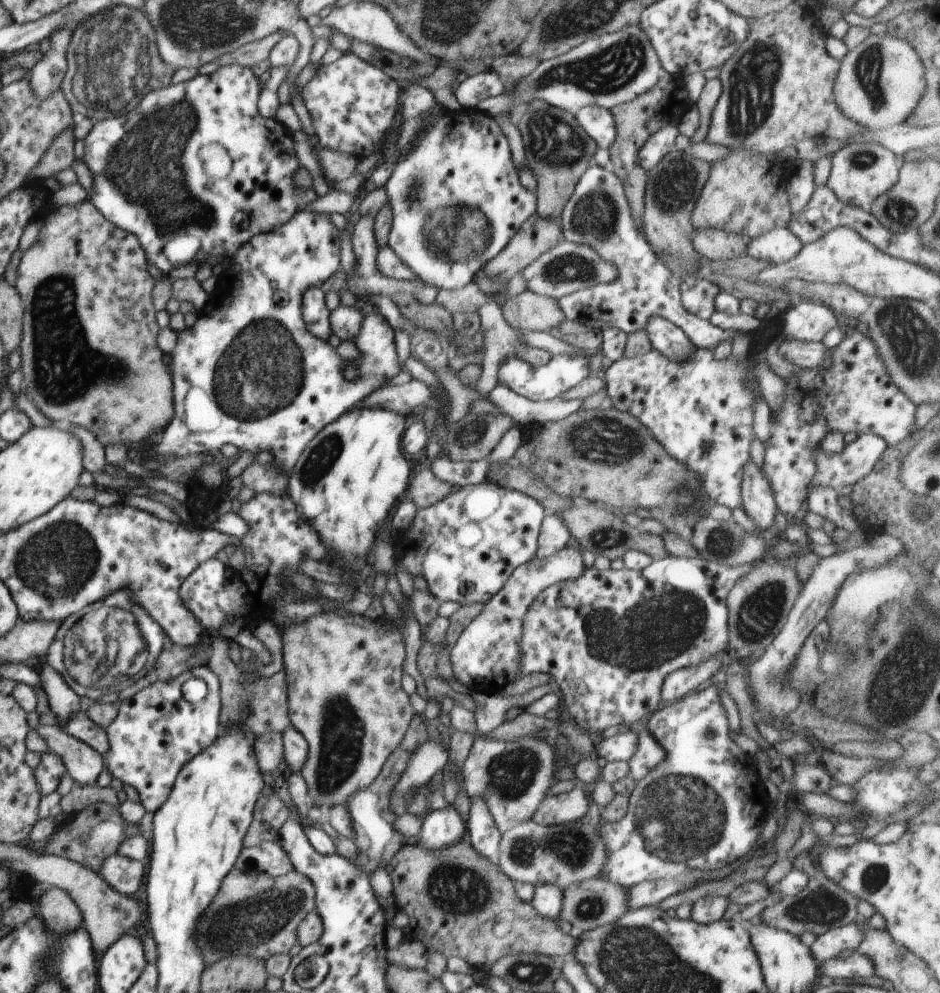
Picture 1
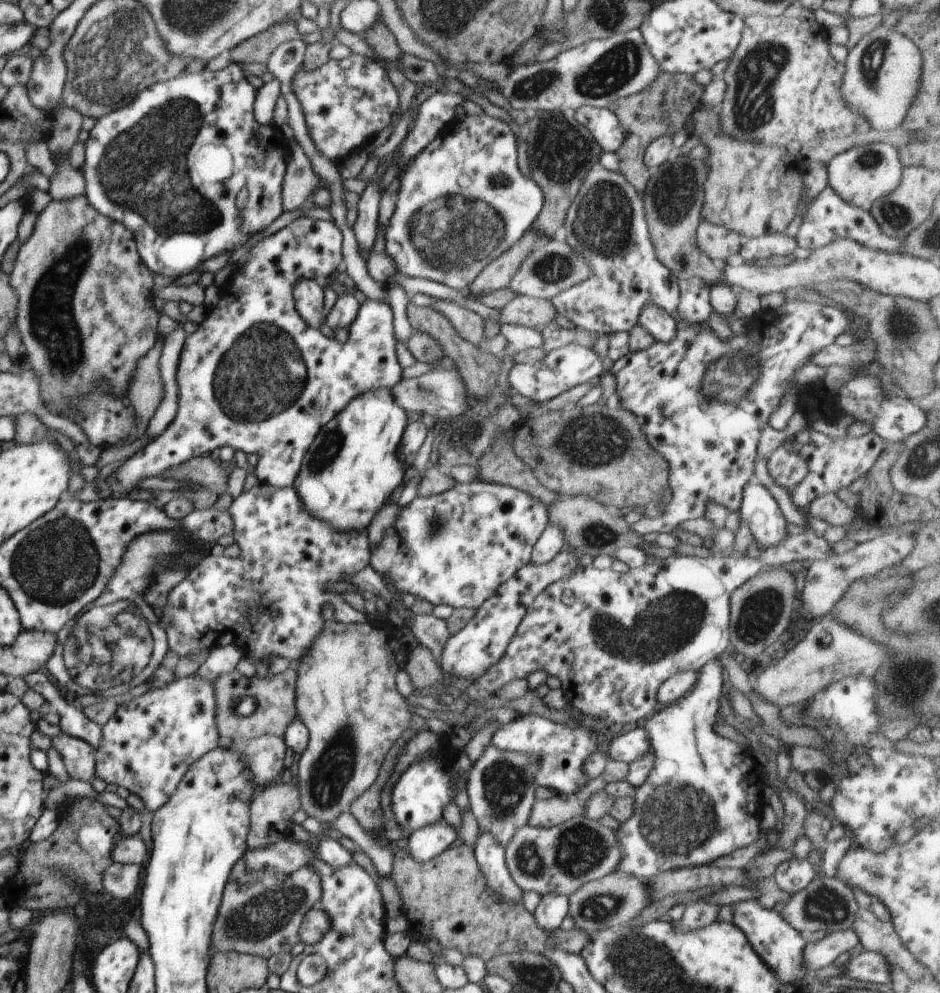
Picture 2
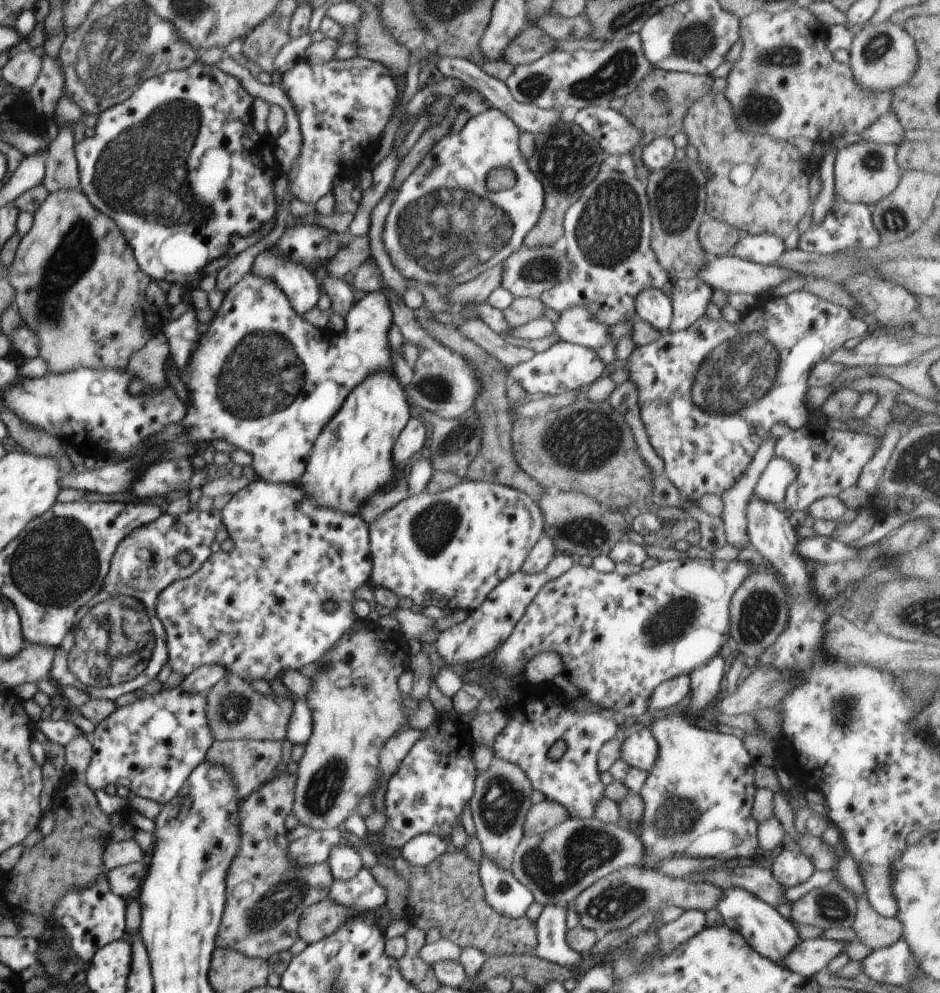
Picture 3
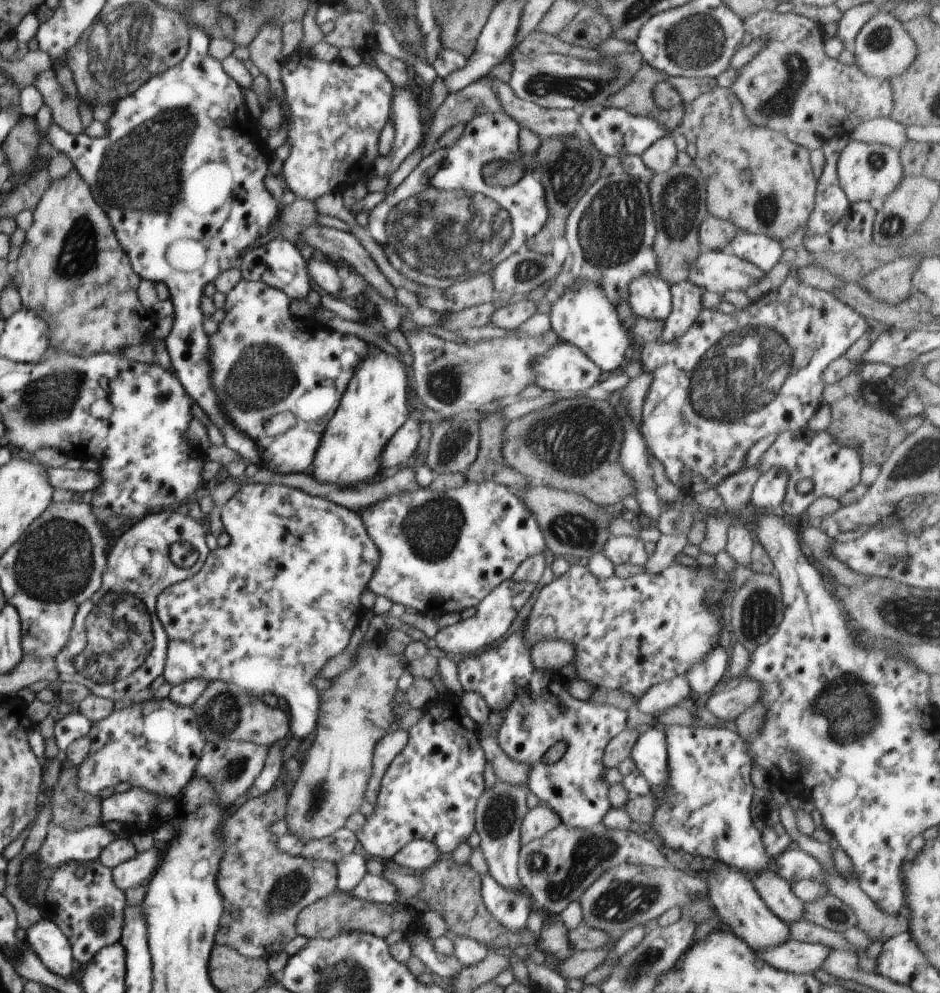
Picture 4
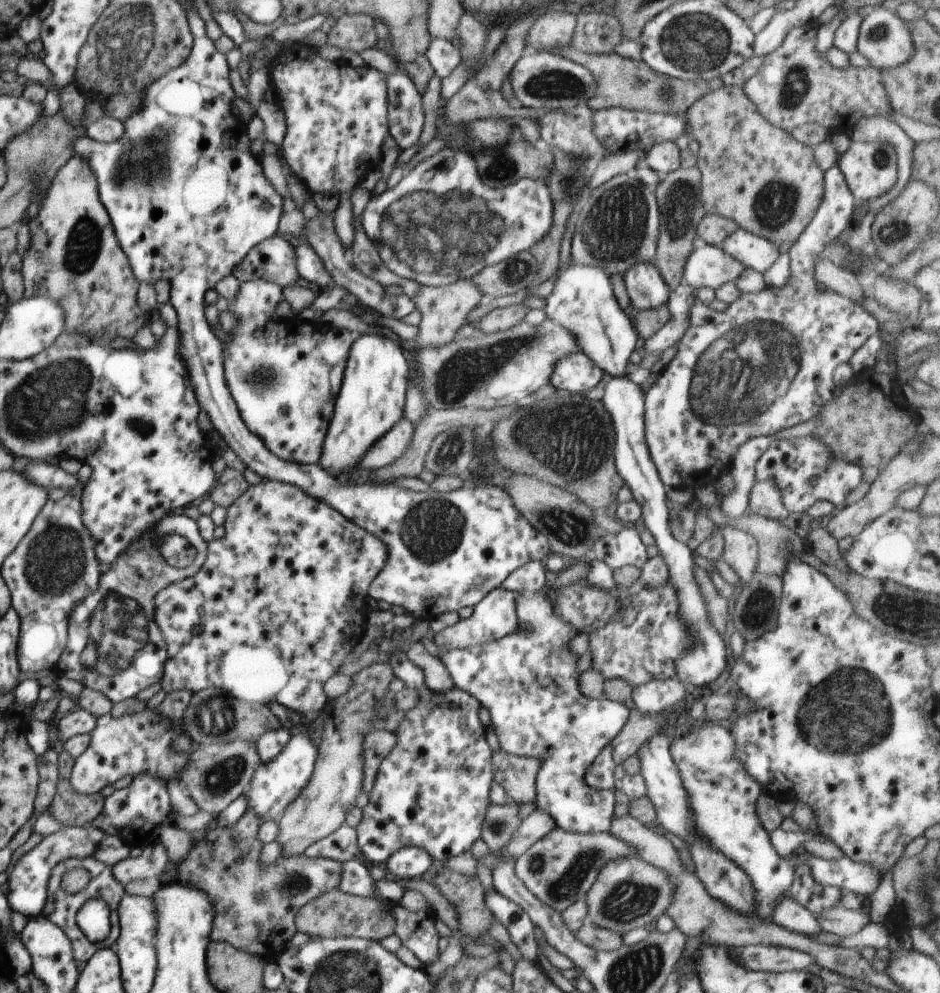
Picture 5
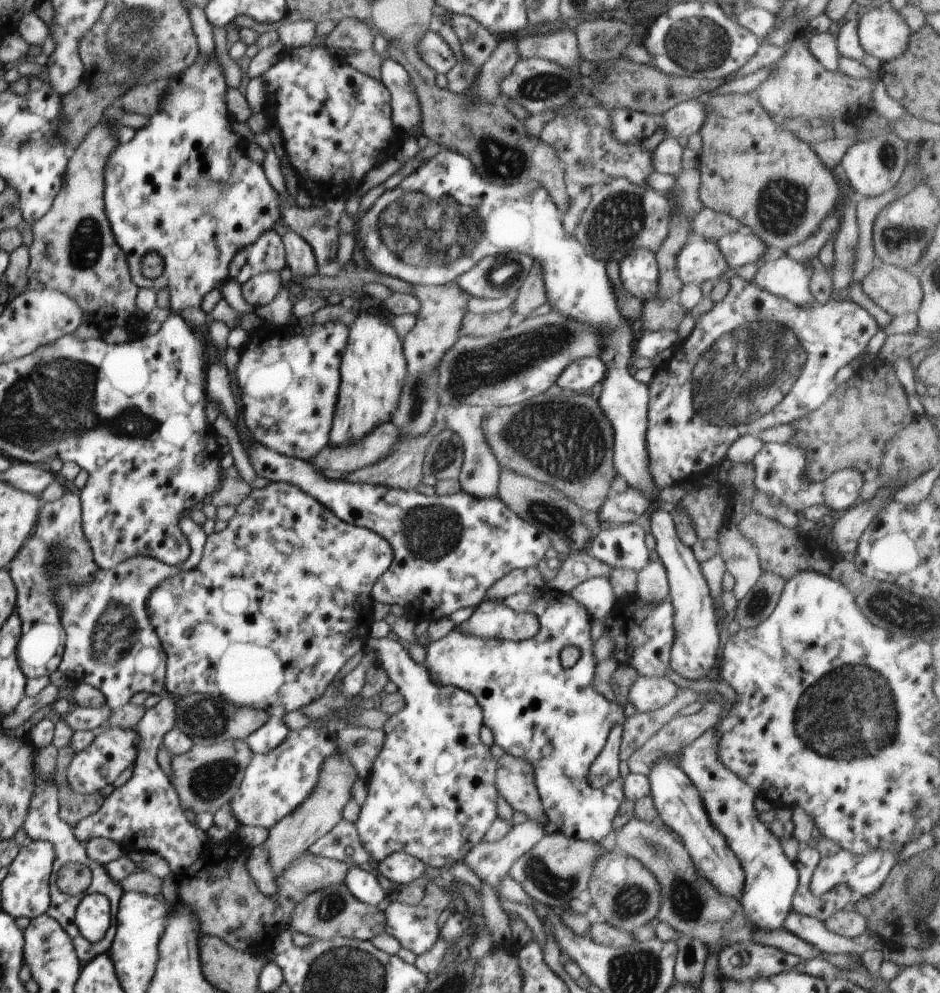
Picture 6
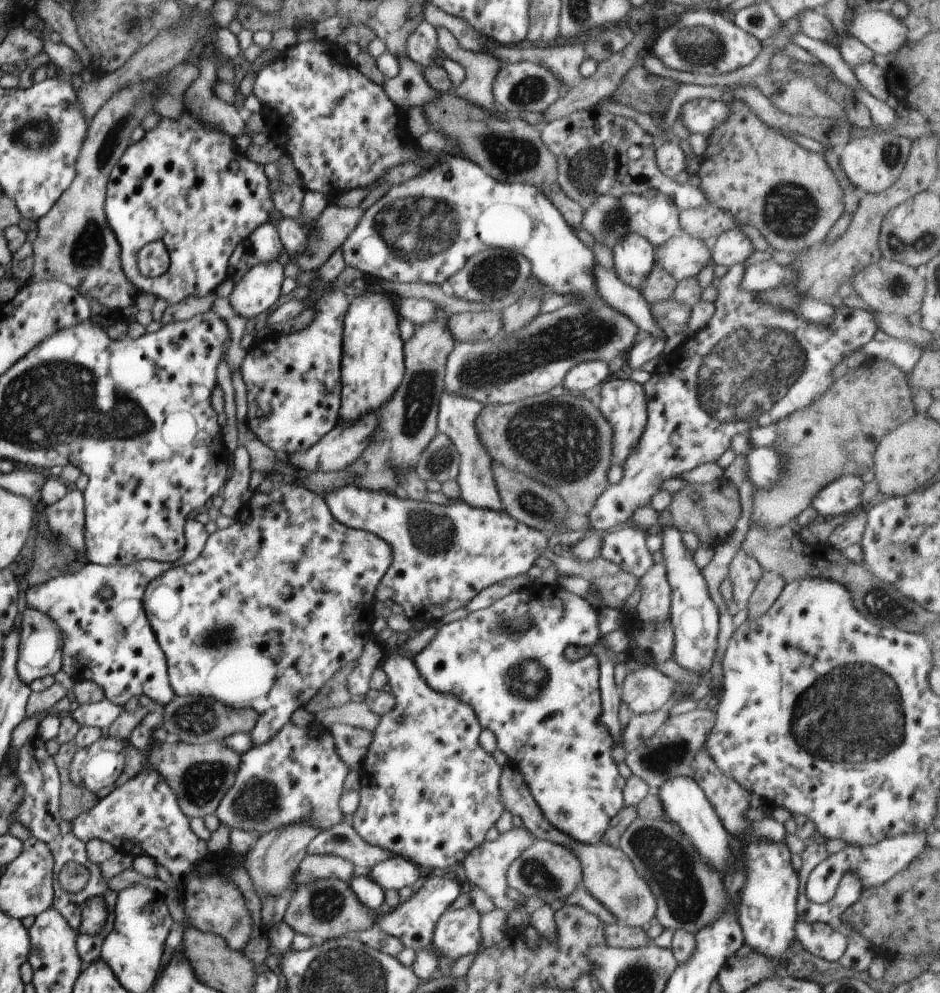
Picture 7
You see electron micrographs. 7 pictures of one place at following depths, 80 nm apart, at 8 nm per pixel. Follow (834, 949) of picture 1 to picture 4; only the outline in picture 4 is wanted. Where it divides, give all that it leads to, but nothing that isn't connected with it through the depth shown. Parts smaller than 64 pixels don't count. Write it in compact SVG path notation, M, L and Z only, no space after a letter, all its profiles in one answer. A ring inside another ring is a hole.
M792 938L784 944L765 951L754 951L754 957L762 959L778 970L796 974L814 975L823 968L826 957L830 954L829 946L807 943Z

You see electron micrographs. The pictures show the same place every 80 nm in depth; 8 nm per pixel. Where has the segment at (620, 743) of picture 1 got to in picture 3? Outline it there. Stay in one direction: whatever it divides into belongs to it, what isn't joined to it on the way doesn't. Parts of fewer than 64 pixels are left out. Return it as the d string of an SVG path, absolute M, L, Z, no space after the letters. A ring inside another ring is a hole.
M644 728L628 736L622 742L620 748L620 759L624 760L631 768L640 768L647 773L652 772L656 758L658 758L660 746L652 734L652 730Z

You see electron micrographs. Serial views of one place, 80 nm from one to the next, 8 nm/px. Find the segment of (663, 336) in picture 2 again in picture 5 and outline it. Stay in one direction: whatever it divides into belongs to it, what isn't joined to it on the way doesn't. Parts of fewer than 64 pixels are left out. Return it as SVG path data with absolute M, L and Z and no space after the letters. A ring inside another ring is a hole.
M638 263L623 276L632 306L636 310L660 310L669 301L669 286L664 282L654 263Z

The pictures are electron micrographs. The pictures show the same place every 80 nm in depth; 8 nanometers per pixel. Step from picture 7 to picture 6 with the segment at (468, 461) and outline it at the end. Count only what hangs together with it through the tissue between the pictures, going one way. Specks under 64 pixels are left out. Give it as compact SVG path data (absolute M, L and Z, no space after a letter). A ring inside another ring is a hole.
M450 405L440 411L439 417L447 424L446 428L456 431L462 439L464 460L459 474L461 490L478 498L498 497L499 462L489 447L481 422L487 410L482 407L468 405Z

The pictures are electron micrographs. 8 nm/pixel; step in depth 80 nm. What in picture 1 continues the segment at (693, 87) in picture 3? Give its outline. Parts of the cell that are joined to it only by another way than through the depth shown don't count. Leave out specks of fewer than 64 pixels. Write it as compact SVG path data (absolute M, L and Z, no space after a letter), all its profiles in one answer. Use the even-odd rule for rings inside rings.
M662 72L660 81L648 92L640 94L634 100L630 102L624 102L624 104L618 104L614 106L609 112L613 115L616 124L616 142L610 146L610 166L609 168L618 176L619 180L622 180L624 189L626 192L626 198L628 198L628 204L630 204L630 212L634 214L634 220L638 220L638 228L643 229L642 214L645 210L645 191L648 184L647 171L638 164L638 150L646 144L646 140L659 130L659 124L665 124L666 122L676 122L682 116L682 114L691 107L689 103L689 94L686 89L683 77L668 75Z

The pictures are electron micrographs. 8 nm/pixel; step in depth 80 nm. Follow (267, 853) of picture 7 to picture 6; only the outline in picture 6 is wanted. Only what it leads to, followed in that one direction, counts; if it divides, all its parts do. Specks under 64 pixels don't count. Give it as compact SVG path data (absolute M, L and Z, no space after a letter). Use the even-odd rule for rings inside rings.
M337 745L336 752L323 760L316 786L309 797L270 829L268 839L264 844L268 848L275 876L281 875L281 872L288 868L294 860L309 852L319 838L326 836L341 822L343 808L352 798L350 792L358 778L357 768L346 755L338 751Z

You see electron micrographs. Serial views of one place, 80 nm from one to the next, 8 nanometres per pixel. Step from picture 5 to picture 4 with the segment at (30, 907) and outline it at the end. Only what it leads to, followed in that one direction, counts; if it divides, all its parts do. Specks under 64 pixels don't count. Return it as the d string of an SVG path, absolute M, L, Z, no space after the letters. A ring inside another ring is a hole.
M52 822L48 826L47 837L37 852L39 854L39 864L35 865L35 870L43 869L45 866L58 867L71 859L77 859L80 862L96 862L102 850L112 841L118 839L116 833L105 828L104 824L95 827L84 827L74 831L64 830Z

